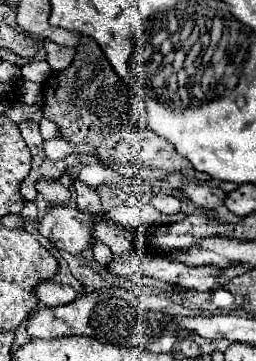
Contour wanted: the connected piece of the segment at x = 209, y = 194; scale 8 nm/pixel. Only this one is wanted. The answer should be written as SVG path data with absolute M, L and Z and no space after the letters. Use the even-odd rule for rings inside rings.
M195 182L185 184L185 186L181 188L181 192L183 192L195 206L199 206L199 208L209 208L209 210L217 208L217 206L225 200L225 196L227 196L227 194L225 194L221 188L217 188L217 186L195 184Z

